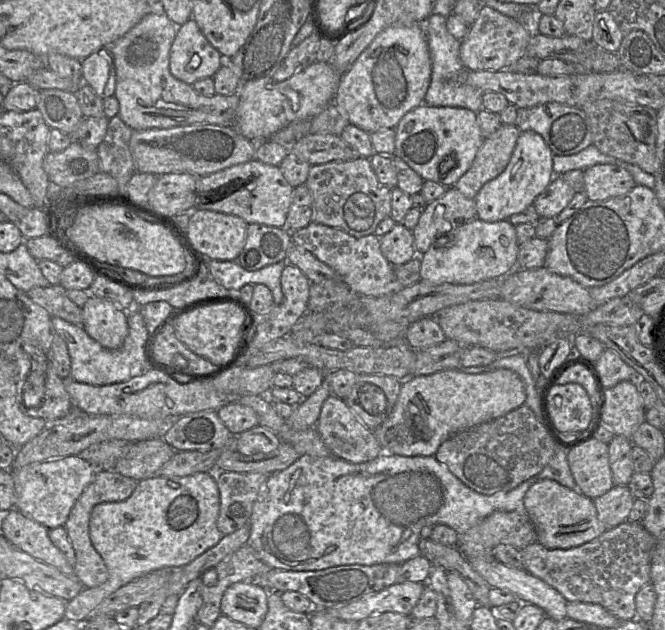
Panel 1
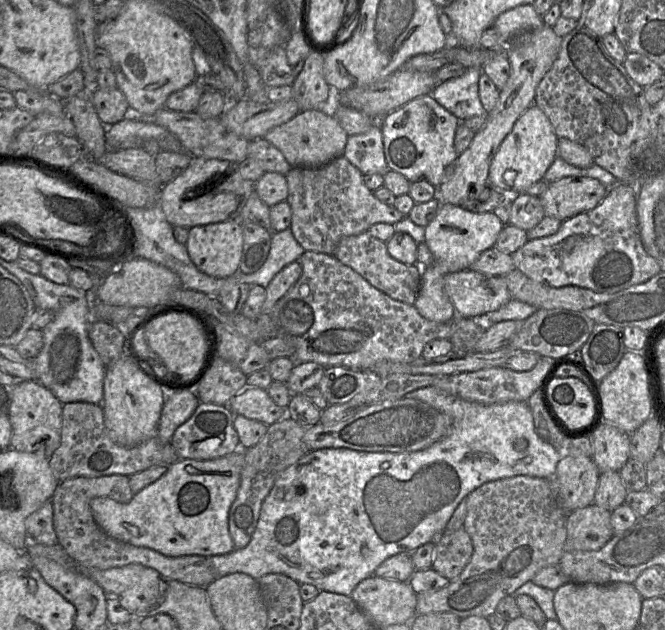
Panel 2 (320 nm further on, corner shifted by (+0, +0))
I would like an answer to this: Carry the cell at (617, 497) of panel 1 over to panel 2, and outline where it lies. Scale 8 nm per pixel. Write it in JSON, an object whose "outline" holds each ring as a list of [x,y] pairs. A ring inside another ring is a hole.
{"outline":[[[594,503],[568,512],[566,549],[594,551],[602,548],[614,535],[611,512]]]}

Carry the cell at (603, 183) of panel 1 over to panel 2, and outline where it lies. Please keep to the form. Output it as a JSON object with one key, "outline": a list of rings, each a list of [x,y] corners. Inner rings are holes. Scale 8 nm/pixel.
{"outline":[[[570,176],[549,183],[539,198],[545,215],[563,222],[594,209],[605,198],[608,190],[595,178]]]}

